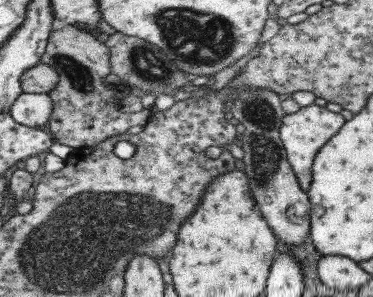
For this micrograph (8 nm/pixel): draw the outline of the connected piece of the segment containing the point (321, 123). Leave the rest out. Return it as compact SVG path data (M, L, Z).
M315 104L300 107L298 111L282 117L279 127L279 138L283 143L285 157L302 191L306 191L310 185L311 163L319 148L323 147L322 145L344 125L344 122L345 120L339 112L334 113L326 110L324 106L320 107Z

